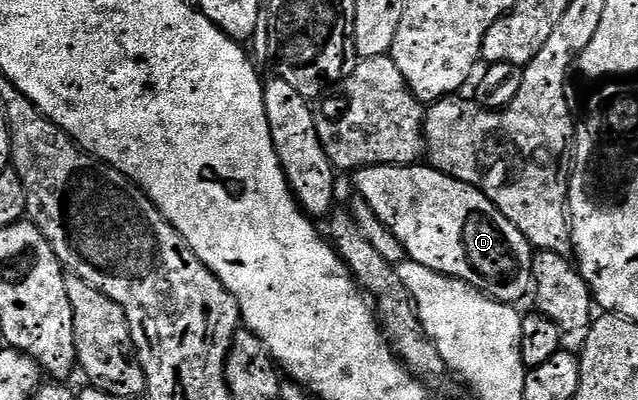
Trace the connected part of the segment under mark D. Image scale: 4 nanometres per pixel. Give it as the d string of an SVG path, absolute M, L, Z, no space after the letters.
M417 162L415 164L374 164L371 168L362 168L355 173L356 188L360 191L362 199L368 203L368 208L375 219L380 220L391 232L394 238L398 238L398 242L404 248L405 257L414 262L418 262L422 266L426 266L430 270L442 273L443 276L453 276L455 280L464 280L467 284L474 288L480 289L485 296L491 300L500 300L503 304L515 305L516 300L520 300L524 295L529 295L530 289L533 287L532 283L532 257L534 249L528 240L522 234L522 230L518 230L518 226L514 226L514 222L510 222L510 218L506 218L496 209L494 202L490 202L490 198L486 198L486 194L475 188L472 184L467 184L461 180L456 180L452 176L448 176L444 172L439 172L436 168L425 166L423 163Z

